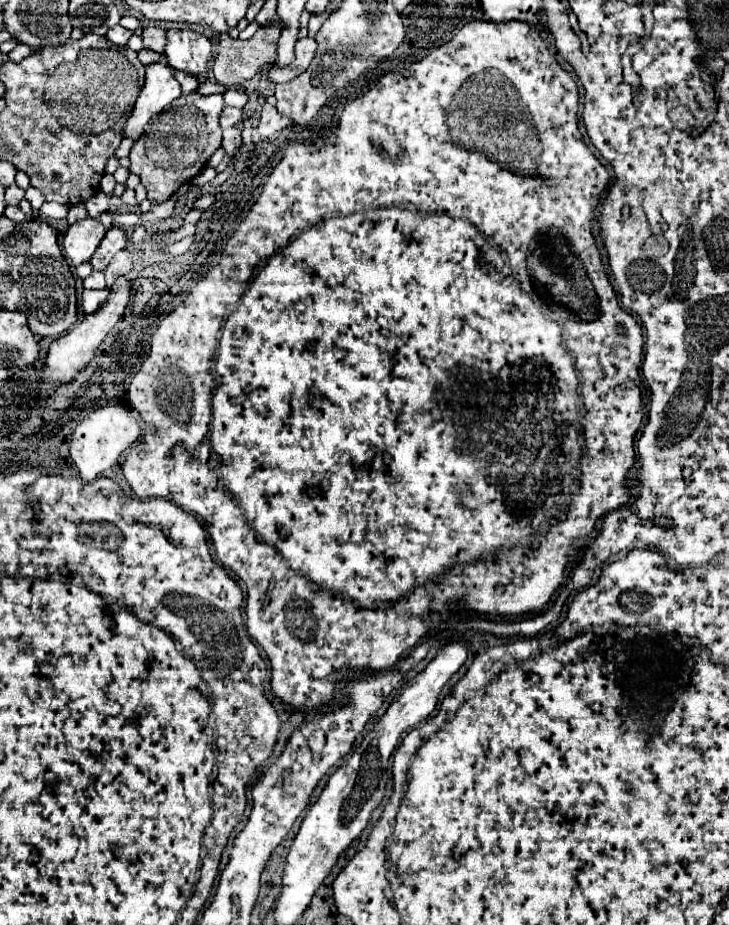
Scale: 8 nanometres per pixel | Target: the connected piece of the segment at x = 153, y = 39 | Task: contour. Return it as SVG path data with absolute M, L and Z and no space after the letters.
M146 25L146 27L142 27L142 41L144 41L144 47L148 47L156 53L162 53L162 45L166 45L166 33L162 27Z

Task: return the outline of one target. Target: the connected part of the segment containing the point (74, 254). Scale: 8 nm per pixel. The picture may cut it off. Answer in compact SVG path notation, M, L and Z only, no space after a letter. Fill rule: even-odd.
M86 217L76 223L72 223L64 235L64 253L70 259L72 265L82 265L90 261L96 247L104 239L106 227L100 219Z

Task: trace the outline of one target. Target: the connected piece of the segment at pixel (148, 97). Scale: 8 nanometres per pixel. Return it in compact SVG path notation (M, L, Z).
M164 61L146 65L146 83L140 91L132 115L128 117L124 137L136 141L144 133L146 123L178 97L180 97L180 83L174 77L174 69Z

